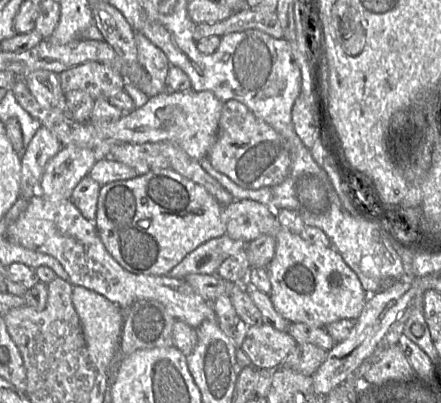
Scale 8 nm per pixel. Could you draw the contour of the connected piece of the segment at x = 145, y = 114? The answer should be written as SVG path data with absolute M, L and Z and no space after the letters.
M166 91L150 97L146 104L125 113L114 122L88 121L107 138L124 143L171 142L177 144L190 157L201 160L213 146L223 102L211 91Z

